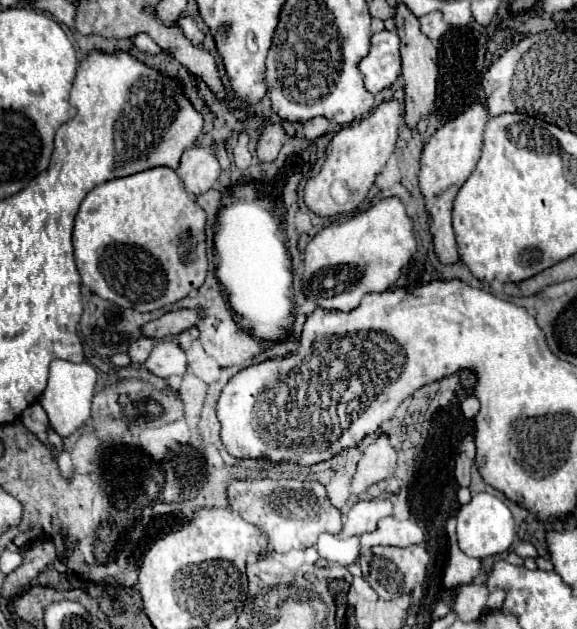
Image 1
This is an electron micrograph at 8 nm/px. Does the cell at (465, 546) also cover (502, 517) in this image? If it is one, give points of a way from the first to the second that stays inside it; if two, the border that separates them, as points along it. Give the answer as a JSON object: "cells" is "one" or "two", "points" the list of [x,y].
{"cells":"one","points":[[482,528]]}

